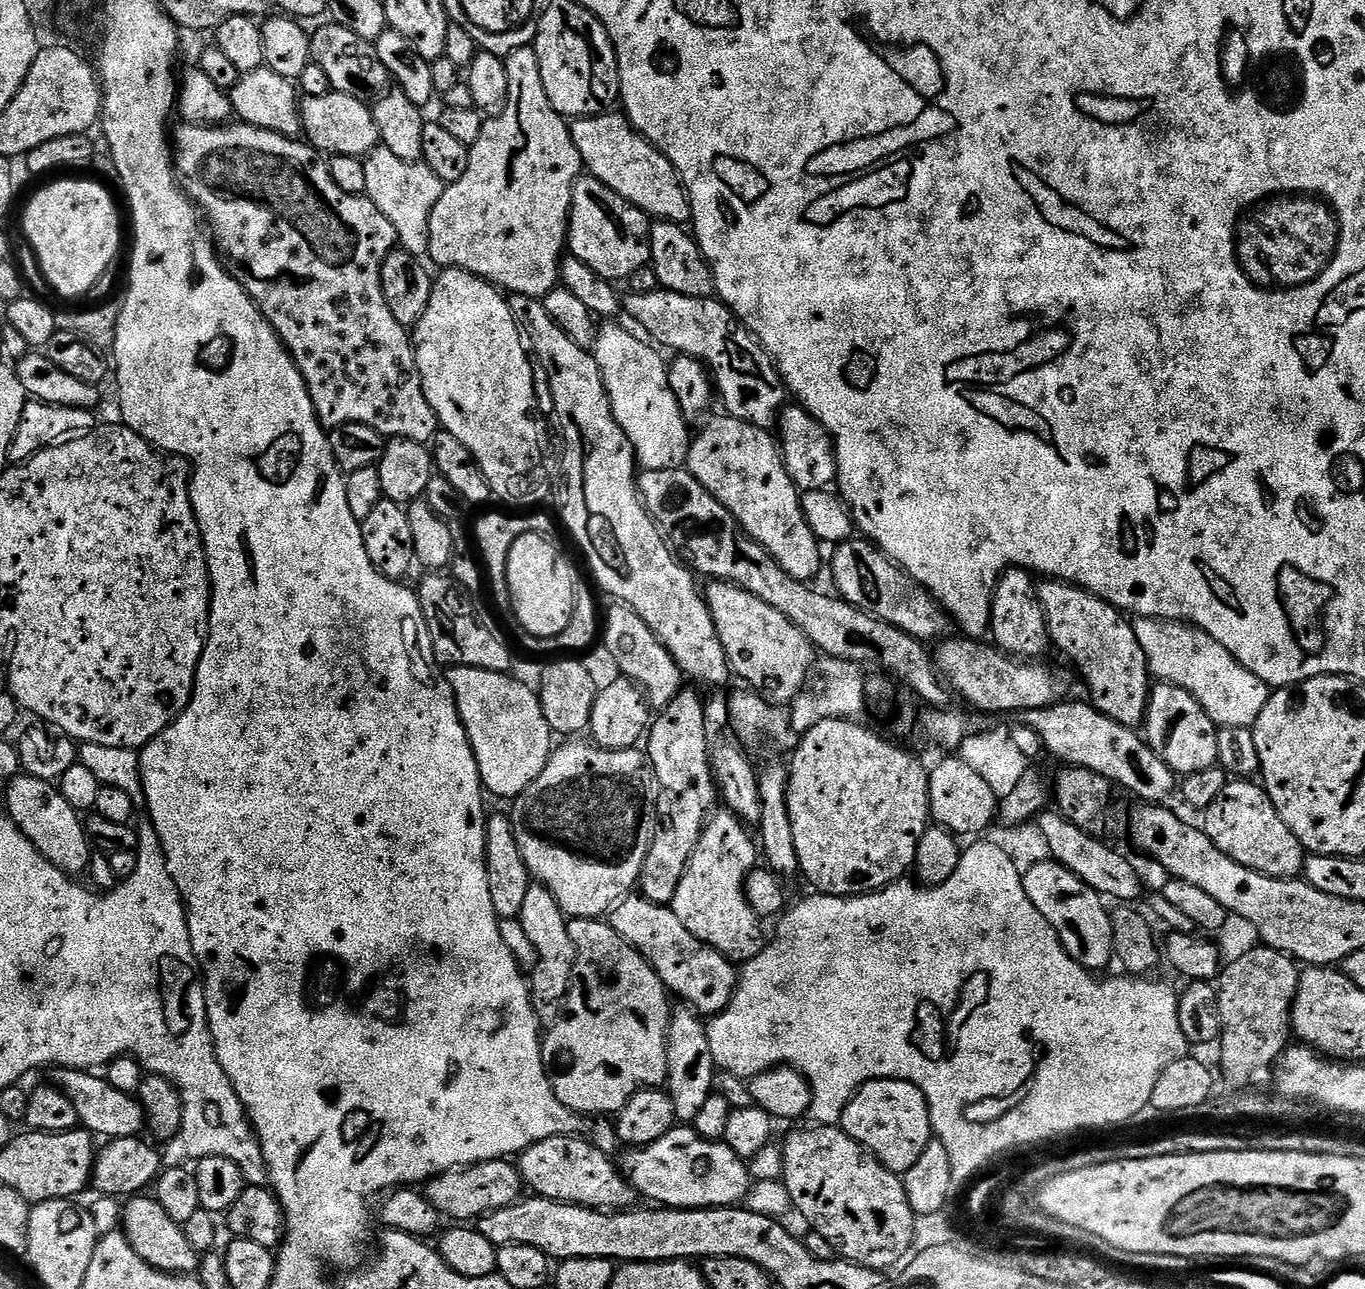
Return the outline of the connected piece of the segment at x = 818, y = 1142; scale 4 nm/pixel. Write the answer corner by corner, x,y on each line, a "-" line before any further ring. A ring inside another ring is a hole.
811,1127
792,1133
785,1144
782,1144
782,1183
788,1188
793,1209
797,1213
800,1211
805,1222
809,1224
807,1227
822,1234
822,1238
826,1238
826,1242
830,1242
830,1246
834,1246
834,1250
843,1259
851,1260
854,1264
865,1264
868,1268
877,1270
892,1268
896,1263
899,1265
913,1251
912,1239
916,1236
918,1223
918,1217
906,1198
903,1179
886,1166
882,1166
877,1156
872,1155
857,1140
846,1135
843,1128

